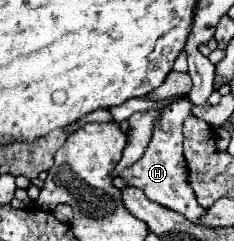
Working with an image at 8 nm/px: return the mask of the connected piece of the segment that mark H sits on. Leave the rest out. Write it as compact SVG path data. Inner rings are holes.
M187 97L173 99L171 105L167 105L163 109L163 115L155 125L147 151L143 153L143 157L137 163L133 163L129 169L125 169L121 173L121 177L127 185L143 189L143 193L151 201L155 201L167 209L173 209L195 223L203 215L205 209L199 207L195 193L191 191L191 183L187 183L187 159L183 159L183 121L185 121L185 117L193 115L191 107L193 107L193 103Z

